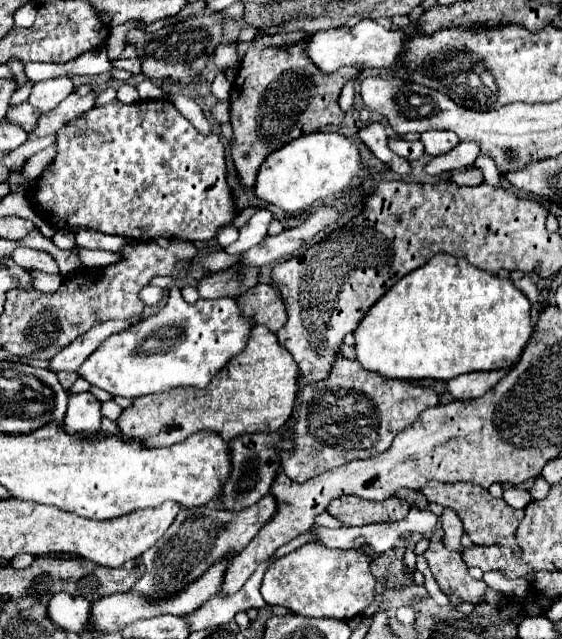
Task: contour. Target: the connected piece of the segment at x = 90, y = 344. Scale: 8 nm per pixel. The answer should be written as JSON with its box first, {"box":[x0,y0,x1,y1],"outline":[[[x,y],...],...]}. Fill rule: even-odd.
{"box":[49,320,133,372],"outline":[[[113,320],[113,322],[101,322],[101,326],[93,326],[93,330],[89,330],[87,334],[81,334],[81,338],[75,338],[67,348],[63,348],[51,360],[49,368],[53,372],[61,372],[61,370],[77,372],[85,362],[85,358],[89,358],[89,354],[93,354],[93,350],[97,350],[97,346],[105,338],[119,334],[127,326],[133,326],[133,320]]]}

